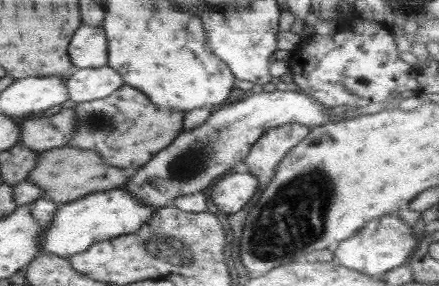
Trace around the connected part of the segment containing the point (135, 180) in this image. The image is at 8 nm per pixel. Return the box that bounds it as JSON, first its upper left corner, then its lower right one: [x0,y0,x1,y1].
[120,91,330,207]

